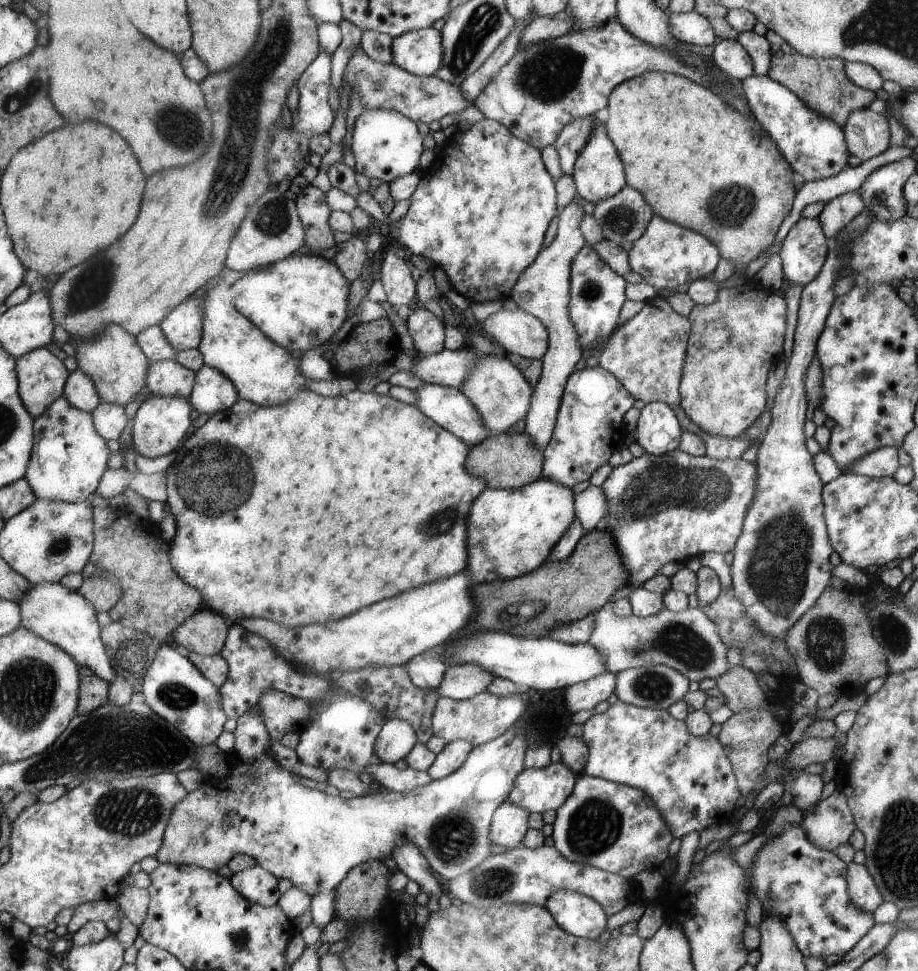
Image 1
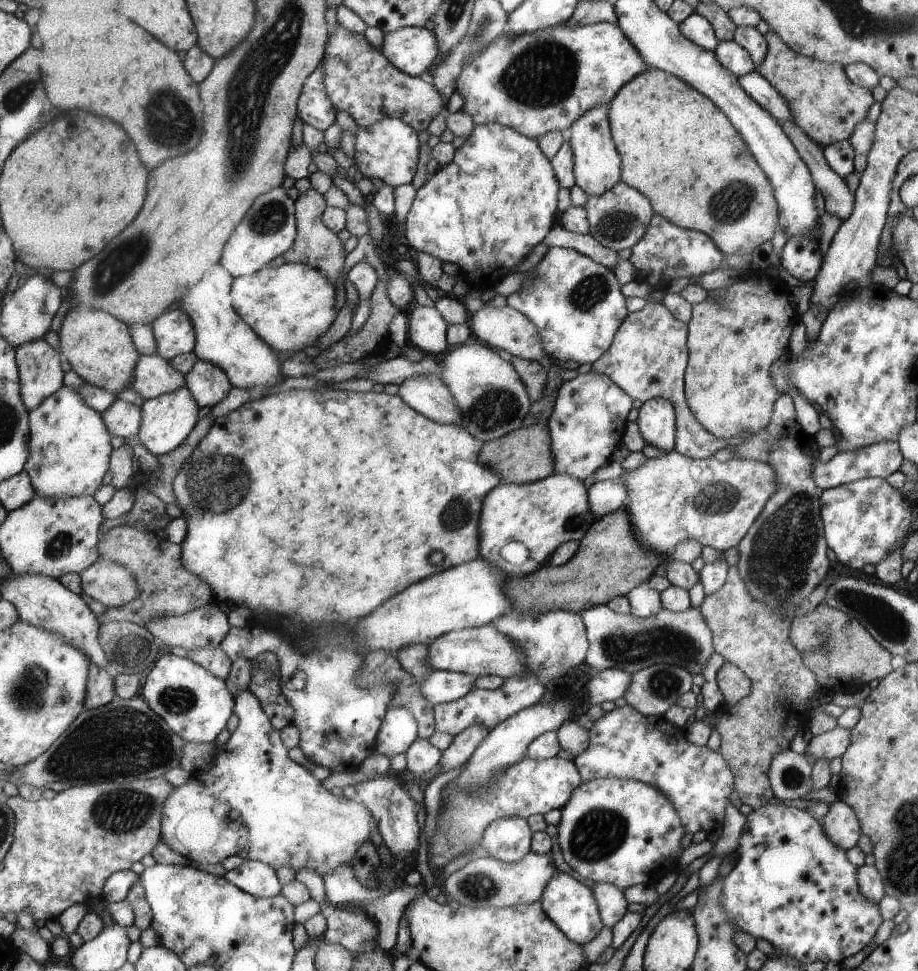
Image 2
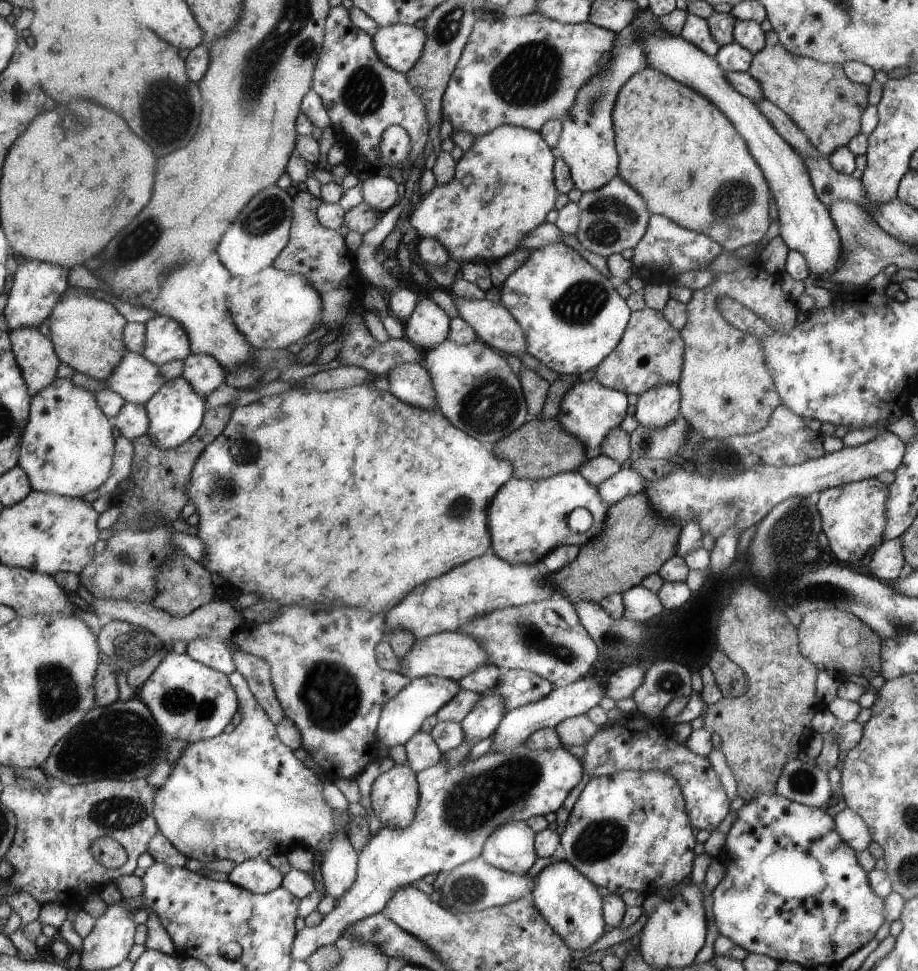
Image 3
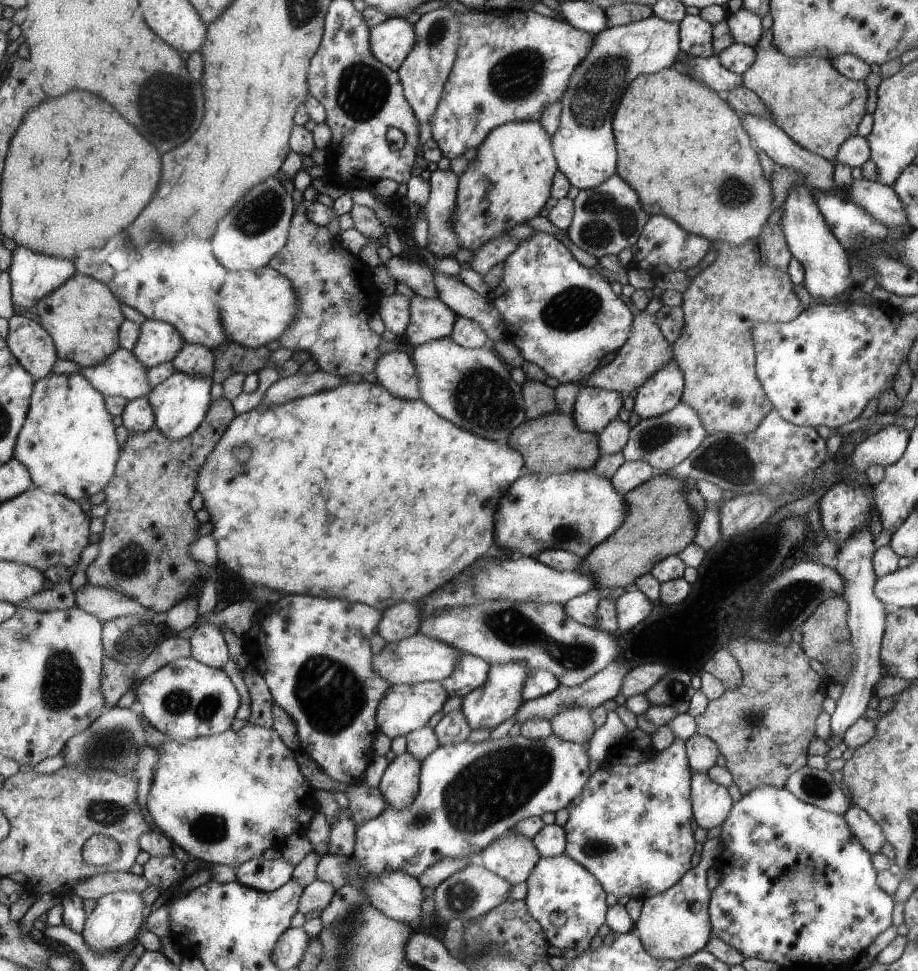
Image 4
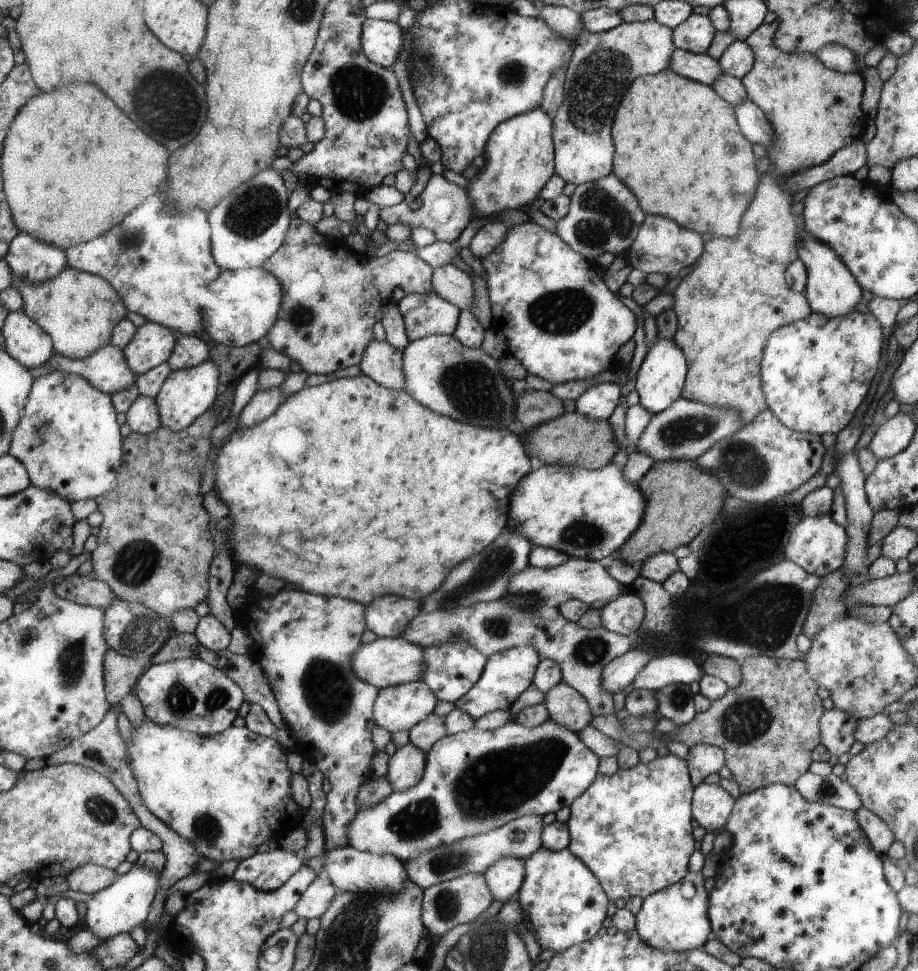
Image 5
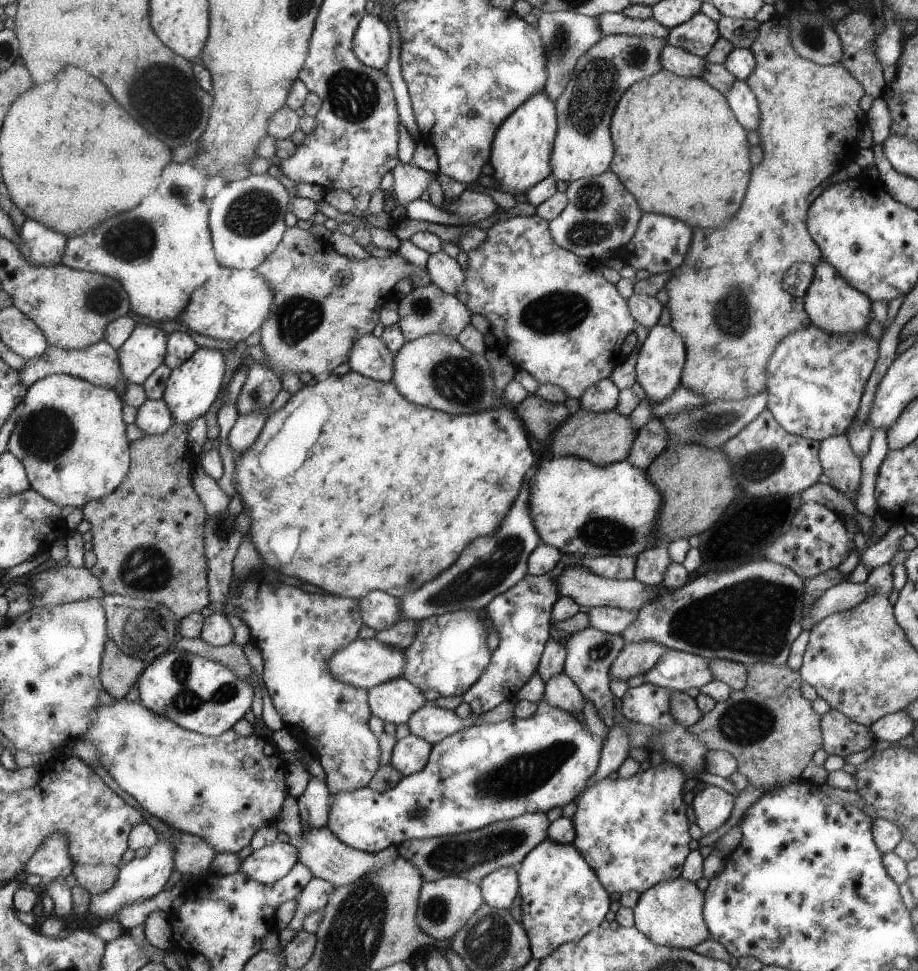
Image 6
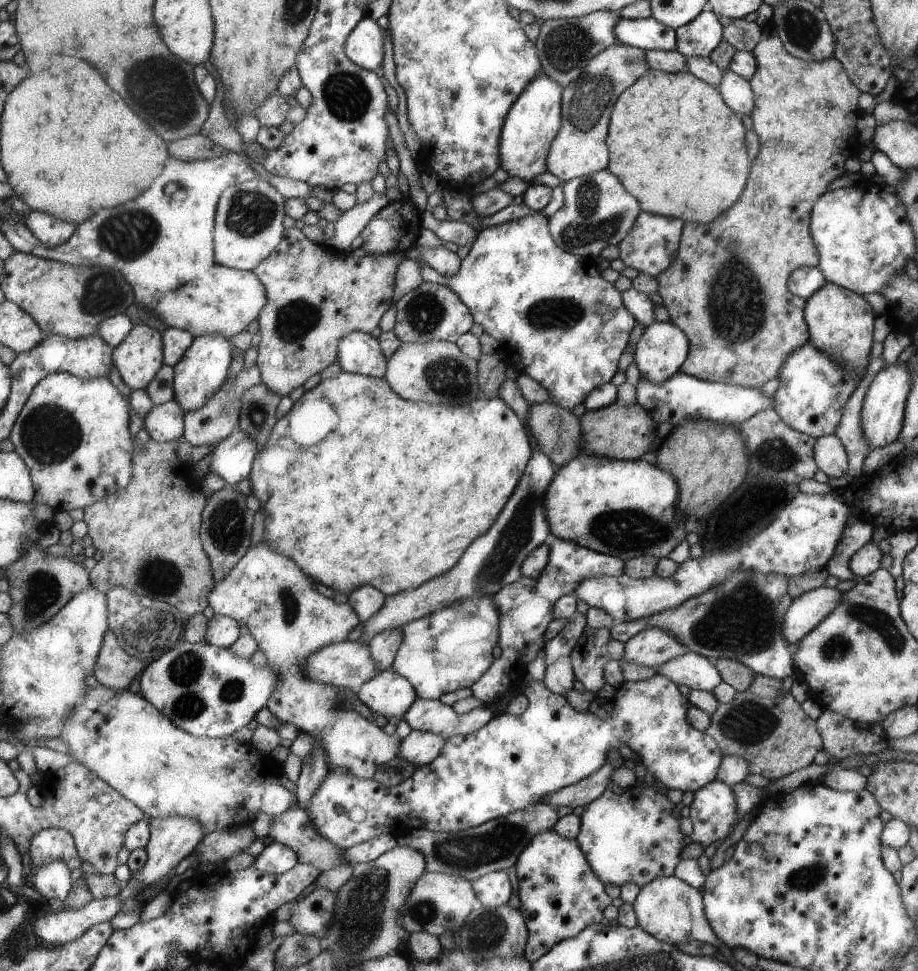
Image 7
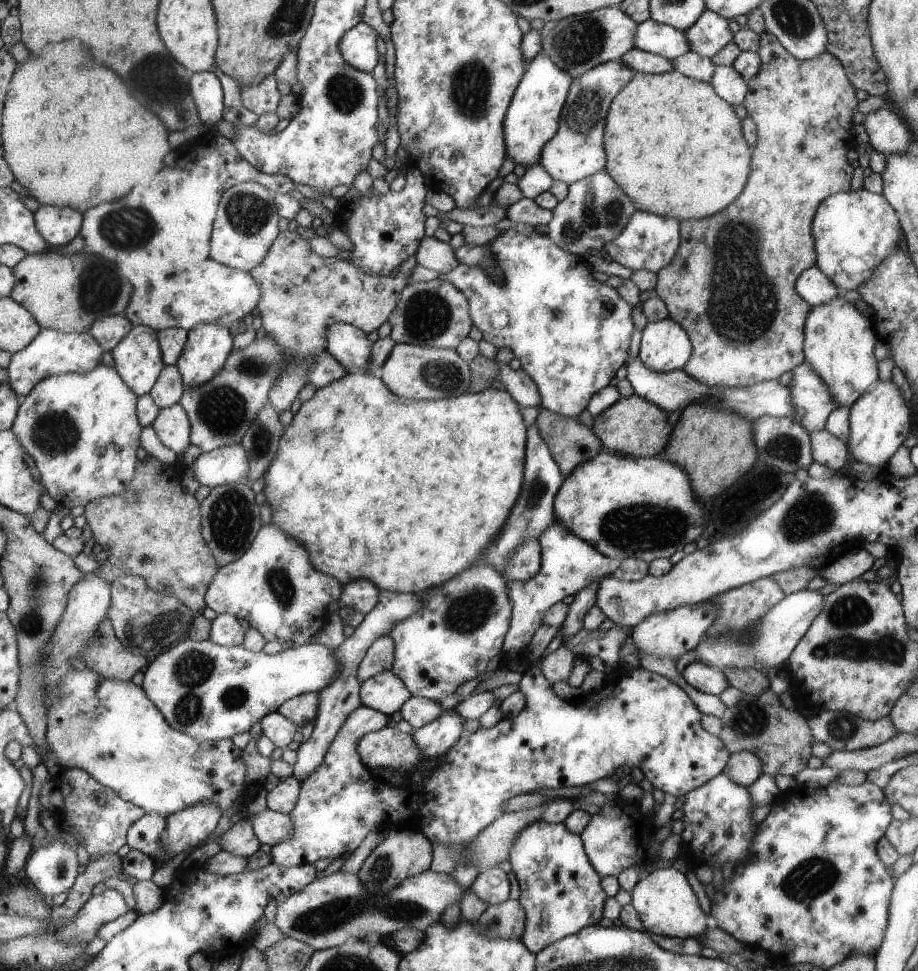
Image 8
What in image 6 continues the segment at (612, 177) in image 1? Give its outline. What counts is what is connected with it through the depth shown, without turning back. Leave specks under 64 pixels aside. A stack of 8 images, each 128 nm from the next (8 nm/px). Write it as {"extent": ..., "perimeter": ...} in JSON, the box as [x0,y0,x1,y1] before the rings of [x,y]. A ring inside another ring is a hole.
{"extent":[550,34,667,183],"perimeter":[[[628,34],[603,35],[595,44],[587,47],[577,58],[569,80],[554,102],[557,109],[557,134],[554,136],[553,152],[550,156],[550,168],[556,180],[566,183],[601,175],[610,168],[614,158],[614,143],[610,136],[610,120],[618,100],[631,84],[638,80],[654,75],[662,69],[660,53],[667,46],[665,39],[654,36],[635,36]]]}

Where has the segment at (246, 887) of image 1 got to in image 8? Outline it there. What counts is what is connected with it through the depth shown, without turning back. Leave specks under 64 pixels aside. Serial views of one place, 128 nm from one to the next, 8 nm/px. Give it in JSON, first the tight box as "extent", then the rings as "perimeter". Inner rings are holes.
{"extent":[269,665,730,868],"perimeter":[[[527,665],[524,670],[519,683],[517,683],[518,689],[524,693],[526,701],[523,710],[516,714],[513,718],[503,719],[501,718],[496,724],[493,724],[490,728],[479,728],[475,732],[461,734],[461,736],[454,742],[454,745],[450,749],[447,749],[443,753],[443,758],[438,763],[430,763],[429,771],[432,773],[428,777],[424,777],[420,782],[407,781],[401,786],[391,786],[381,784],[381,782],[375,782],[371,772],[363,770],[362,764],[360,763],[359,757],[357,756],[355,745],[356,742],[365,734],[371,731],[381,729],[383,726],[389,725],[389,717],[385,716],[379,711],[373,710],[372,708],[359,705],[339,727],[337,734],[333,737],[333,740],[327,747],[327,752],[324,754],[322,763],[310,774],[309,777],[303,779],[300,784],[300,791],[298,792],[298,802],[295,803],[294,808],[289,813],[292,816],[292,834],[286,841],[276,844],[271,847],[269,853],[270,862],[283,868],[296,867],[302,864],[313,863],[319,858],[332,858],[335,859],[344,853],[352,853],[355,848],[359,846],[359,843],[366,838],[367,834],[377,829],[378,826],[382,831],[387,831],[389,827],[403,829],[405,826],[411,830],[417,829],[423,833],[423,836],[428,837],[432,842],[438,843],[453,843],[454,845],[464,845],[467,841],[474,839],[474,836],[483,828],[486,827],[492,820],[498,818],[501,813],[502,807],[506,801],[511,800],[515,795],[522,795],[523,793],[530,793],[533,790],[541,790],[541,788],[557,788],[560,786],[583,786],[590,782],[595,782],[599,778],[609,777],[614,775],[614,770],[618,766],[628,766],[630,769],[635,766],[639,768],[642,774],[649,780],[653,788],[658,788],[661,792],[668,792],[671,796],[684,796],[686,792],[693,791],[694,788],[701,787],[708,780],[714,778],[722,772],[723,767],[726,766],[727,759],[730,758],[730,751],[726,748],[726,745],[719,740],[717,735],[713,736],[713,733],[708,733],[702,728],[700,724],[701,713],[698,708],[695,708],[694,702],[691,702],[689,696],[675,683],[661,676],[657,673],[652,673],[646,669],[642,669],[640,666],[633,668],[633,670],[627,670],[617,666],[614,671],[607,676],[605,686],[599,689],[595,693],[586,694],[583,699],[572,699],[565,701],[551,690],[550,684],[547,679],[543,676],[539,667]]]}

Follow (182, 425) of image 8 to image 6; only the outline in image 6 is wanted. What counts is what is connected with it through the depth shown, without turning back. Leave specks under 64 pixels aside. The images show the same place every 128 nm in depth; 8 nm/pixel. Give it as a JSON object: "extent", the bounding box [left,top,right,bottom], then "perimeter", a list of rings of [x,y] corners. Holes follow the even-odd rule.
{"extent":[133,399,173,435],"perimeter":[[[145,399],[144,403],[136,408],[133,422],[145,435],[161,434],[173,424],[170,410],[163,399]]]}

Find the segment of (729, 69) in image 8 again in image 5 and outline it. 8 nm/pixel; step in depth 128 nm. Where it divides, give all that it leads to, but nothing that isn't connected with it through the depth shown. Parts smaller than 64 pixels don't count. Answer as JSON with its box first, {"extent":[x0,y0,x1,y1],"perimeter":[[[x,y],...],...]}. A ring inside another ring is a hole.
{"extent":[734,100,774,146],"perimeter":[[[747,100],[743,104],[737,105],[734,112],[742,135],[751,141],[751,144],[772,146],[774,142],[773,129],[764,112],[756,104]]]}

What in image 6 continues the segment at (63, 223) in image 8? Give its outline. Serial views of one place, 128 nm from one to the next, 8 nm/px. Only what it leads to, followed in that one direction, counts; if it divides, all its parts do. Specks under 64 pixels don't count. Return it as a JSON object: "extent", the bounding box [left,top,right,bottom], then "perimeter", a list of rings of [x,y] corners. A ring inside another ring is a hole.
{"extent":[18,219,69,265],"perimeter":[[[27,219],[20,230],[18,247],[30,263],[57,265],[62,262],[69,239],[47,225]]]}

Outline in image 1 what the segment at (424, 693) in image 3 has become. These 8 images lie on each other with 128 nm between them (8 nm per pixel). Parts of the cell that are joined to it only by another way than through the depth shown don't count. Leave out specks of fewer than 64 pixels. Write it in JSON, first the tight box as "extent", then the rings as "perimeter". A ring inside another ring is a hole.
{"extent":[375,664,495,765],"perimeter":[[[476,664],[451,665],[446,667],[442,682],[436,690],[442,697],[463,700],[485,691],[494,678],[495,676]],[[386,719],[378,732],[375,756],[383,764],[392,765],[399,759],[405,759],[416,742],[414,728],[407,721]]]}

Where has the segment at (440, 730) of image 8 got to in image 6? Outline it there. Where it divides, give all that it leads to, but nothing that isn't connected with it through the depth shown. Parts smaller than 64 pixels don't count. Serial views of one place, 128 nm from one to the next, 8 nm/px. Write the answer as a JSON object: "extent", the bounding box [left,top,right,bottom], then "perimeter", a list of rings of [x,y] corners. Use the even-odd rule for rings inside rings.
{"extent":[390,735,432,777],"perimeter":[[[407,735],[393,745],[390,764],[401,777],[419,772],[428,759],[432,745],[415,735]]]}

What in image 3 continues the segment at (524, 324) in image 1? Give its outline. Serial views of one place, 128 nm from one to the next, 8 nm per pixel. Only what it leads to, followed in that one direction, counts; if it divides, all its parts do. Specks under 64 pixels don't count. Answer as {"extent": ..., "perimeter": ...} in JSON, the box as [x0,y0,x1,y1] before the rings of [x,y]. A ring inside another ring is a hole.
{"extent":[452,294,526,357],"perimeter":[[[452,294],[452,299],[458,316],[469,323],[469,326],[475,331],[477,340],[496,351],[504,352],[505,355],[510,354],[518,357],[519,354],[526,352],[526,338],[520,324],[503,305],[495,304],[487,299],[464,300],[455,294]]]}

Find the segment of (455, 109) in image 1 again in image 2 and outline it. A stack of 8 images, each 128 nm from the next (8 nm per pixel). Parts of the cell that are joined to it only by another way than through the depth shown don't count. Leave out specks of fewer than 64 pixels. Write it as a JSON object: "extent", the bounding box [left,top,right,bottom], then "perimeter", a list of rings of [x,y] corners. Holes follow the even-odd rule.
{"extent":[321,24,448,131],"perimeter":[[[338,24],[327,38],[321,60],[324,85],[336,112],[347,112],[357,127],[366,129],[378,120],[397,117],[418,131],[425,131],[431,120],[444,109],[447,110],[448,100],[439,94],[431,82],[403,74],[383,56],[382,51],[375,50],[363,35],[353,34]]]}

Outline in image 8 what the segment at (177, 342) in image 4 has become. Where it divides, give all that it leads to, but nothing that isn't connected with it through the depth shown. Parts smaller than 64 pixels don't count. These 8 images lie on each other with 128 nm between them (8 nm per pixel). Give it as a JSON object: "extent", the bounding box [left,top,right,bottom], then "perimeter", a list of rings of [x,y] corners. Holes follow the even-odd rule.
{"extent":[113,325,164,396],"perimeter":[[[133,325],[113,350],[116,369],[136,396],[147,394],[164,367],[157,332]]]}

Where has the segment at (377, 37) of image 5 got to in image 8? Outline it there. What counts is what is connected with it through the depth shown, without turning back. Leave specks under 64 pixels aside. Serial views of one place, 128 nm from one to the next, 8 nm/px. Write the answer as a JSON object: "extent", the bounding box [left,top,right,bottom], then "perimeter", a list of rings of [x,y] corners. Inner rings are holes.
{"extent":[338,21,377,73],"perimeter":[[[363,21],[342,36],[338,48],[347,64],[360,71],[371,73],[377,62],[377,34]]]}

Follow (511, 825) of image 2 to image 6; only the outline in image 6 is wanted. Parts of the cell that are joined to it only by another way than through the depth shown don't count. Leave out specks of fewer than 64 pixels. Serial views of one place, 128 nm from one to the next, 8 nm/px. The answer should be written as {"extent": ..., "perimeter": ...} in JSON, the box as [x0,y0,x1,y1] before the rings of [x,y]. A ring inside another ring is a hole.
{"extent":[479,867,518,909],"perimeter":[[[501,867],[479,880],[484,902],[490,907],[508,909],[518,900],[516,867]]]}

